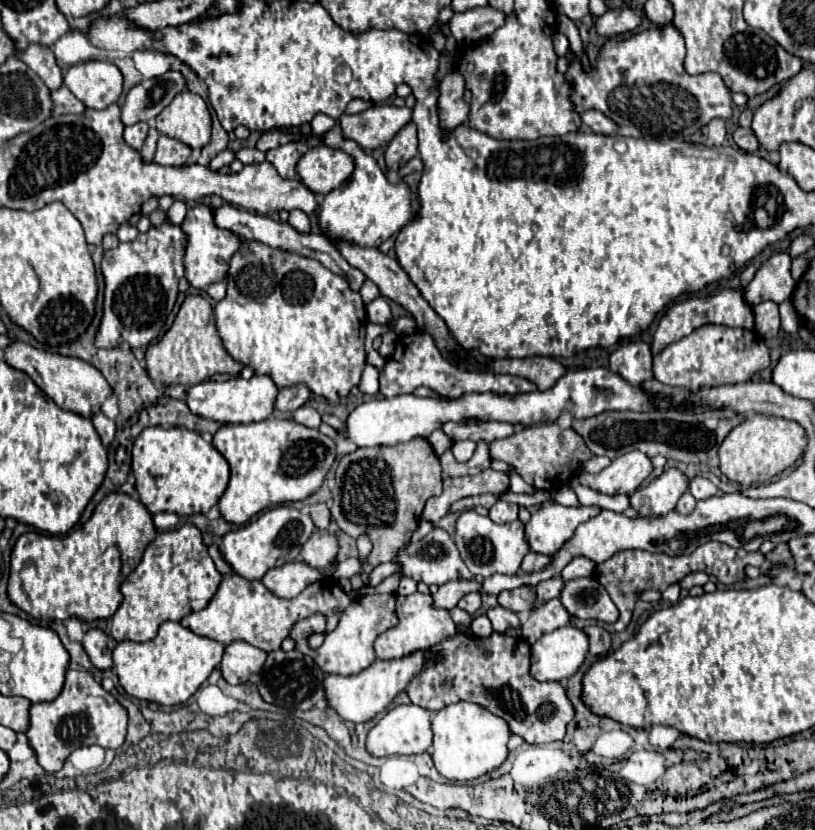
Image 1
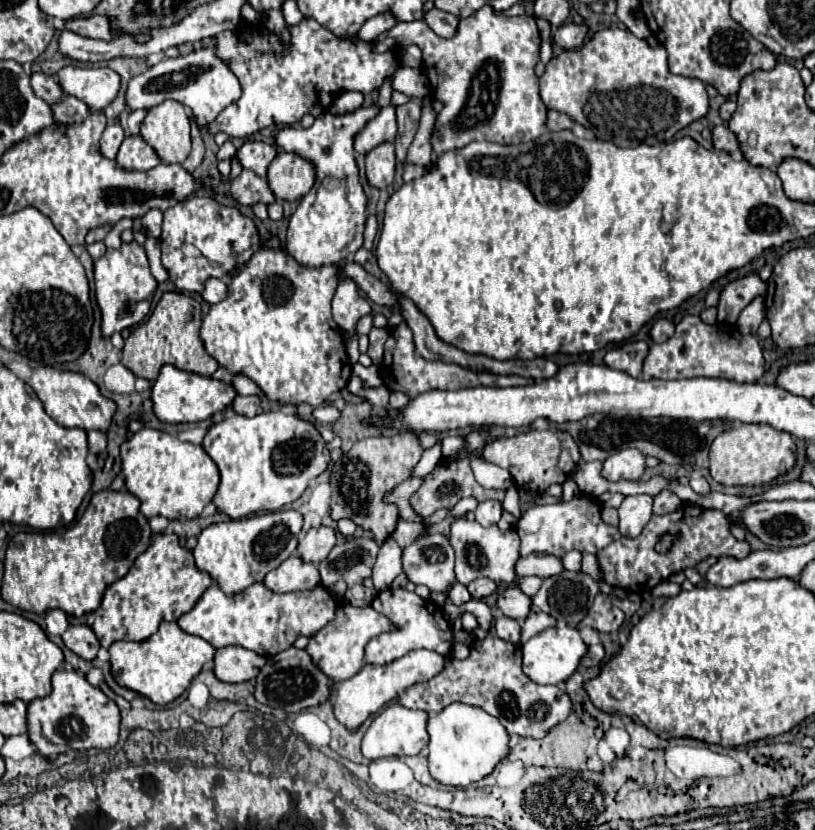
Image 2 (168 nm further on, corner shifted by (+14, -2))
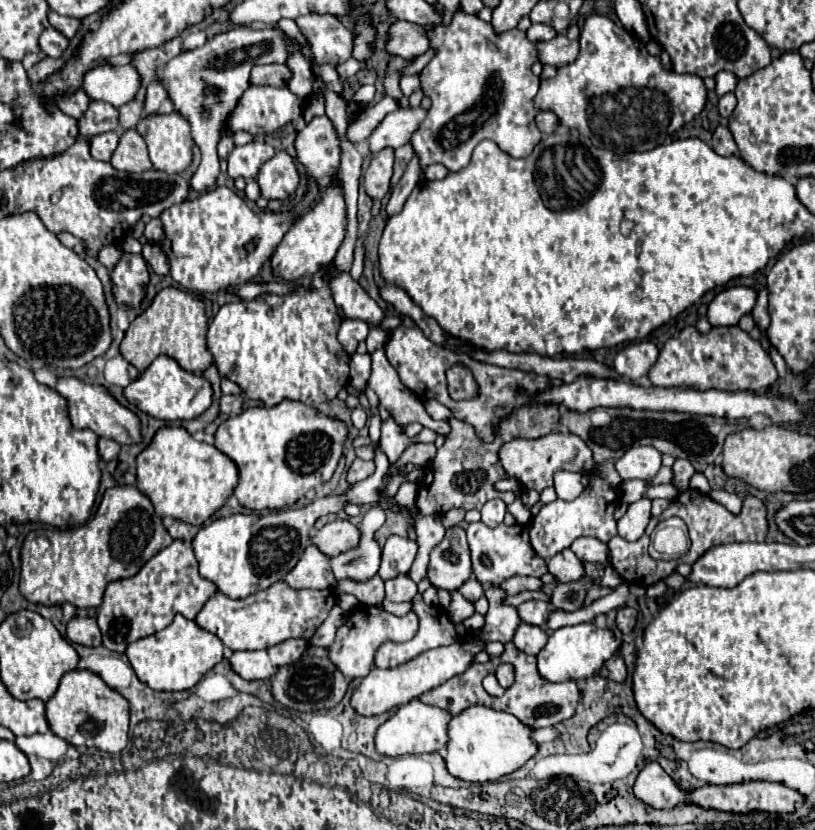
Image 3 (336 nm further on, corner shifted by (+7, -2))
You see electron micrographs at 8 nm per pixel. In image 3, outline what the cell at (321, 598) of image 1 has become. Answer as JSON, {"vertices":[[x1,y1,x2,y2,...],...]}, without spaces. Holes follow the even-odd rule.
{"vertices":[[276,582,268,590,250,594,244,600,232,600,216,592,196,616,196,622,216,634,230,650,262,650,290,638,310,640,336,604,332,590,294,590,286,582]]}

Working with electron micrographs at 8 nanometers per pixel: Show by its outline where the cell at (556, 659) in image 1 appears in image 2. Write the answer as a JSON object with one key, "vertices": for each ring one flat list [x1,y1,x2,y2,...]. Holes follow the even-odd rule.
{"vertices":[[553,626,533,636,529,642,521,646,523,650,523,672,535,684,561,684,565,682,579,666,579,660,585,656,587,646,579,636,577,628,571,626]]}

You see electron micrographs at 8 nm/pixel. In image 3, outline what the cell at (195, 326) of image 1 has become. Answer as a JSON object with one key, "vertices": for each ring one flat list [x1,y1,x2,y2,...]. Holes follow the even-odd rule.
{"vertices":[[162,288,152,304,130,322,126,336,120,344,120,354,136,366,140,372,146,370,152,360,160,354,174,358,184,370,202,374,212,364,212,354,206,348,206,332,208,332,208,318,204,310,204,302,186,290,180,288]]}

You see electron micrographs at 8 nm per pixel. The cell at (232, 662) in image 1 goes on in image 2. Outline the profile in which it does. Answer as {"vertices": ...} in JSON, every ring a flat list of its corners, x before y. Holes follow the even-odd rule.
{"vertices":[[225,646,215,652,215,676,221,682,247,682,259,674,263,664,265,656,241,646]]}

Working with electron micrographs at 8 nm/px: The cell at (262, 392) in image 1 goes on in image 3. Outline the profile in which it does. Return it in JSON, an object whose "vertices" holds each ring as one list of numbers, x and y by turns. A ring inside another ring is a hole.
{"vertices":[[160,356,134,382,130,382,124,388,124,398,144,414,158,420,168,420,168,422,192,420,210,406,212,388,210,388,210,382,200,374,192,374,180,368,176,360,168,356]]}

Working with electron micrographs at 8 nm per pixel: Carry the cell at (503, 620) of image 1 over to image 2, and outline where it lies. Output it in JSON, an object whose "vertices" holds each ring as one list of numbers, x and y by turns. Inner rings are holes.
{"vertices":[[497,616,495,618,495,634,511,644,519,644,519,634,521,634,521,626,517,620,507,618,507,616]]}

